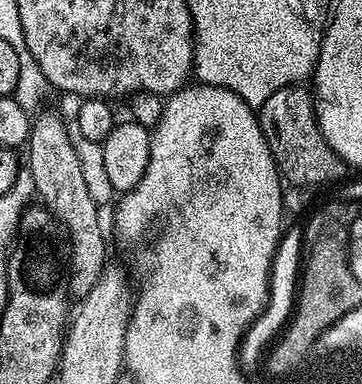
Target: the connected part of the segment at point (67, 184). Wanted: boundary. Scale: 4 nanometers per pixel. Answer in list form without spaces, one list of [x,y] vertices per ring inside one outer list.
[[[37,113],[32,118],[32,130],[26,143],[26,169],[34,180],[35,197],[64,227],[70,247],[68,293],[73,299],[83,300],[94,288],[94,284],[98,284],[109,261],[108,246],[104,243],[104,230],[100,227],[102,210],[97,206],[94,196],[90,196],[90,188],[86,188],[82,160],[78,160],[78,152],[74,152],[74,144],[70,144],[69,123],[63,122],[56,114],[44,113]]]

